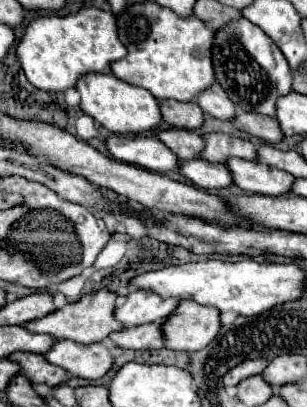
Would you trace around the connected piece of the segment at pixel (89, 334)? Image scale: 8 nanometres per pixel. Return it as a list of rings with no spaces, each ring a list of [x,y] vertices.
[[[100,290],[94,294],[86,294],[82,296],[78,302],[66,304],[50,314],[46,314],[44,318],[38,320],[30,320],[30,324],[24,324],[24,328],[28,332],[42,332],[42,334],[50,334],[56,336],[56,340],[68,338],[80,344],[90,344],[90,342],[100,342],[104,340],[110,332],[122,330],[122,324],[114,320],[112,312],[114,312],[114,302],[116,302],[116,294],[108,292],[108,290]]]

